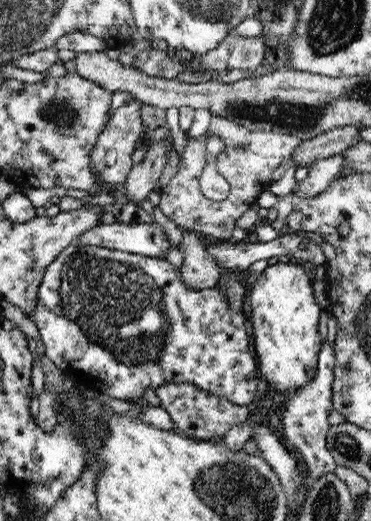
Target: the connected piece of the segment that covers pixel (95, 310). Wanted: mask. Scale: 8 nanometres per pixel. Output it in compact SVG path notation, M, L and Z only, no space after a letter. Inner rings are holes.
M72 244L65 247L57 258L50 263L43 275L38 288L38 305L34 308L31 321L36 324L38 335L45 345L45 354L59 367L68 379L76 385L88 390L101 391L118 399L118 401L130 401L130 399L144 399L146 389L156 389L166 383L191 383L203 389L207 393L227 399L234 405L247 406L257 400L262 393L262 379L257 368L252 341L246 332L246 319L243 311L234 311L229 305L226 290L222 292L218 286L214 288L188 288L182 282L182 276L178 268L168 262L164 257L134 255L130 252L111 250L98 246L86 246L86 244Z

